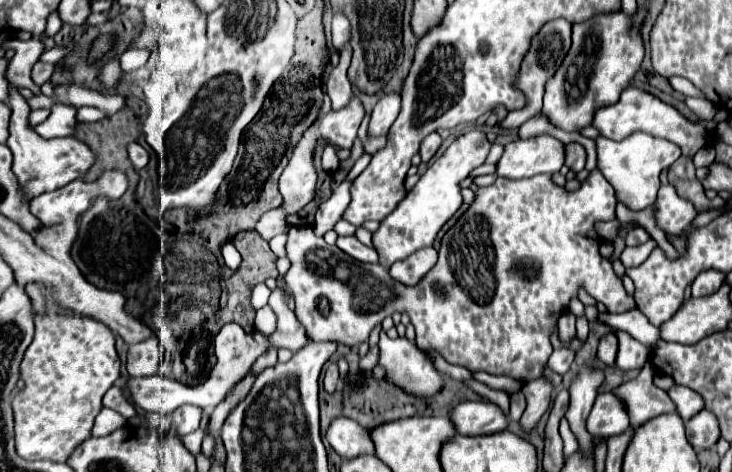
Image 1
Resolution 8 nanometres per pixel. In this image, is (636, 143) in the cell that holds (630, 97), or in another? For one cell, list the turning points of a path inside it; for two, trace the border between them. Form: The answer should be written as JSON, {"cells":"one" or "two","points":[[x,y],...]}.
{"cells":"two","points":[[601,135],[609,140],[621,141],[635,132],[644,132],[645,134],[655,136],[655,138],[669,140],[669,142],[673,142],[676,145]]}

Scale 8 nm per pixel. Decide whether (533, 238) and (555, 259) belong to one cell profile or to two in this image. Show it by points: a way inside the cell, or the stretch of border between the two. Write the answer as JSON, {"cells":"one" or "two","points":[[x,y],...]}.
{"cells":"one","points":[[553,251]]}

